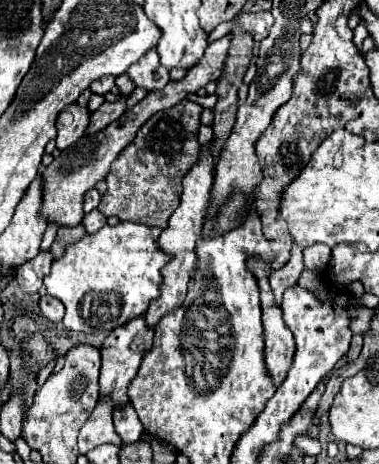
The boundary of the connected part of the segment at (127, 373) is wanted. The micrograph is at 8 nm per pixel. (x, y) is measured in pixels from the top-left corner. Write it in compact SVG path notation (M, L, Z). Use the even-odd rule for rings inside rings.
M138 317L138 319L128 321L124 327L116 327L116 329L106 337L106 341L104 341L102 347L100 347L100 353L102 353L100 399L110 397L114 411L116 411L118 407L124 407L124 403L128 403L126 389L128 389L128 383L130 383L132 377L136 375L136 371L138 371L138 367L140 367L140 361L142 361L142 353L136 353L136 351L132 349L132 341L134 341L134 337L142 337L146 349L150 349L150 345L152 345L152 333L154 333L154 331L146 327L144 317Z

